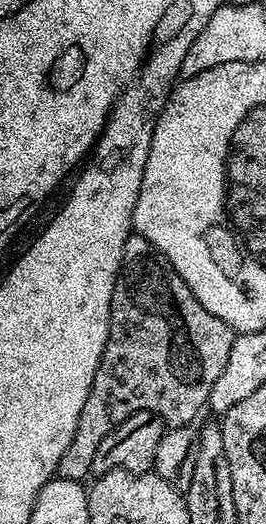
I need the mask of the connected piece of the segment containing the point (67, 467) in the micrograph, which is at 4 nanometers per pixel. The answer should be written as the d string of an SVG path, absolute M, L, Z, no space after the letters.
M131 233L128 241L124 241L122 267L118 270L118 280L112 293L106 348L96 369L88 401L84 401L84 409L80 409L80 421L76 425L72 445L68 445L68 449L64 449L64 457L60 457L57 478L85 480L85 475L92 472L92 457L96 457L100 441L104 441L116 425L141 411L159 415L167 428L191 426L202 407L204 411L209 404L212 385L216 377L224 373L224 365L228 365L235 338L236 332L230 326L220 321L220 317L208 313L208 309L196 301L192 289L188 289L173 265L159 255L144 236Z

